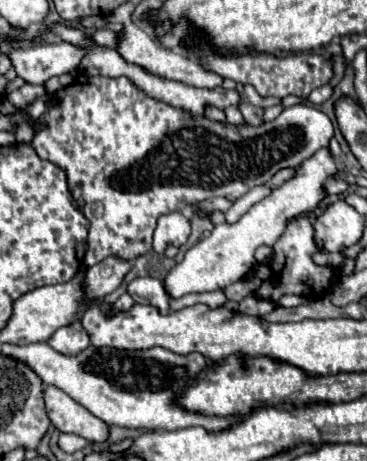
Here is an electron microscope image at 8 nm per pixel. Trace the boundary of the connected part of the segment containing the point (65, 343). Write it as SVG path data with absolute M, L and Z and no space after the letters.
M76 320L76 322L72 322L72 324L64 326L64 328L58 328L58 330L50 336L48 344L50 344L54 350L72 356L72 354L82 352L86 346L90 346L90 338L88 338L86 330L82 328L82 324Z

